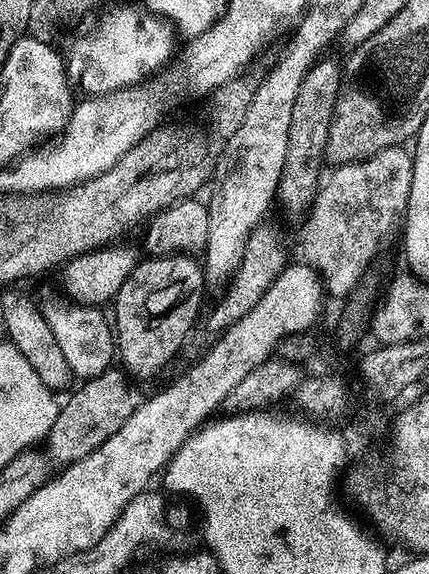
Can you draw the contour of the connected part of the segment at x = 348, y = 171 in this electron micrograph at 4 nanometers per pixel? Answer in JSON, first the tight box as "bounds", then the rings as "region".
{"bounds":[300,145,413,296],"region":[[[404,145],[392,146],[386,150],[381,150],[378,154],[373,154],[369,158],[365,158],[361,162],[349,162],[346,166],[333,166],[328,171],[327,177],[318,185],[317,194],[313,197],[313,205],[309,207],[307,213],[304,215],[301,226],[301,254],[300,256],[304,263],[315,268],[320,275],[322,281],[326,284],[337,284],[337,290],[344,296],[350,295],[356,289],[356,282],[363,270],[368,264],[369,260],[377,252],[377,244],[380,242],[381,237],[388,232],[393,226],[393,221],[398,221],[399,215],[404,211],[405,206],[409,203],[409,193],[411,192],[411,180],[413,179],[413,155]]]}

